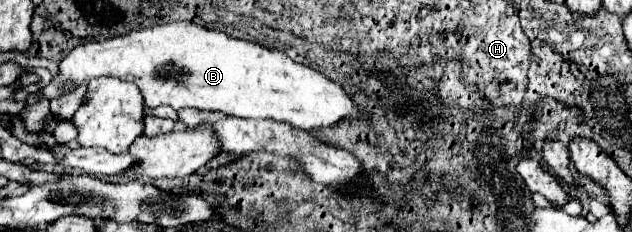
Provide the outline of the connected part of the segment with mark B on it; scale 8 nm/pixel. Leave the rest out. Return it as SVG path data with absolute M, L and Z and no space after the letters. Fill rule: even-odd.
M179 21L179 23L165 23L155 27L145 27L139 31L131 31L127 35L111 37L107 41L95 41L95 43L83 43L77 45L59 65L59 77L53 79L53 83L39 91L39 95L29 95L27 103L37 103L41 99L55 99L67 91L59 89L59 83L75 81L75 87L83 81L89 81L93 77L111 75L121 81L135 83L145 99L147 107L159 107L169 105L173 109L193 107L201 111L223 111L227 115L245 117L245 119L275 119L283 123L291 123L299 129L321 129L321 127L333 127L343 119L365 119L359 111L359 107L353 103L353 99L345 93L345 89L325 77L323 73L301 65L293 59L289 59L283 51L271 51L261 45L241 41L227 37L223 31L207 29L197 23Z

